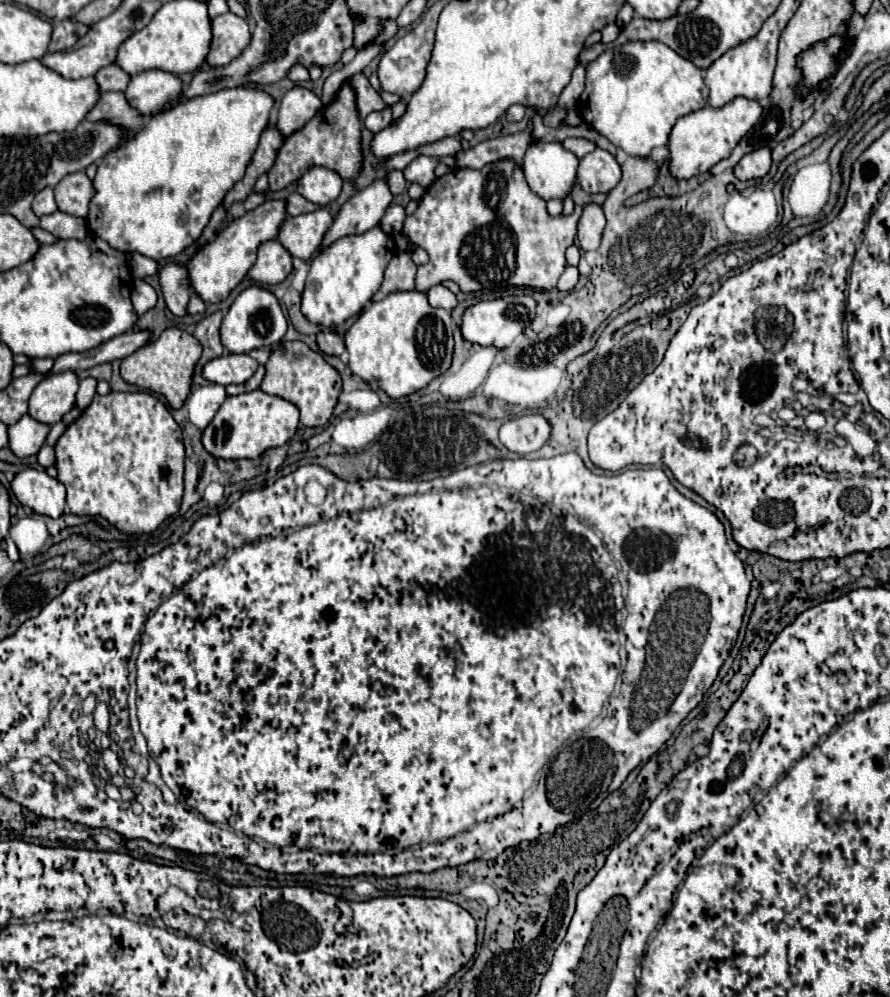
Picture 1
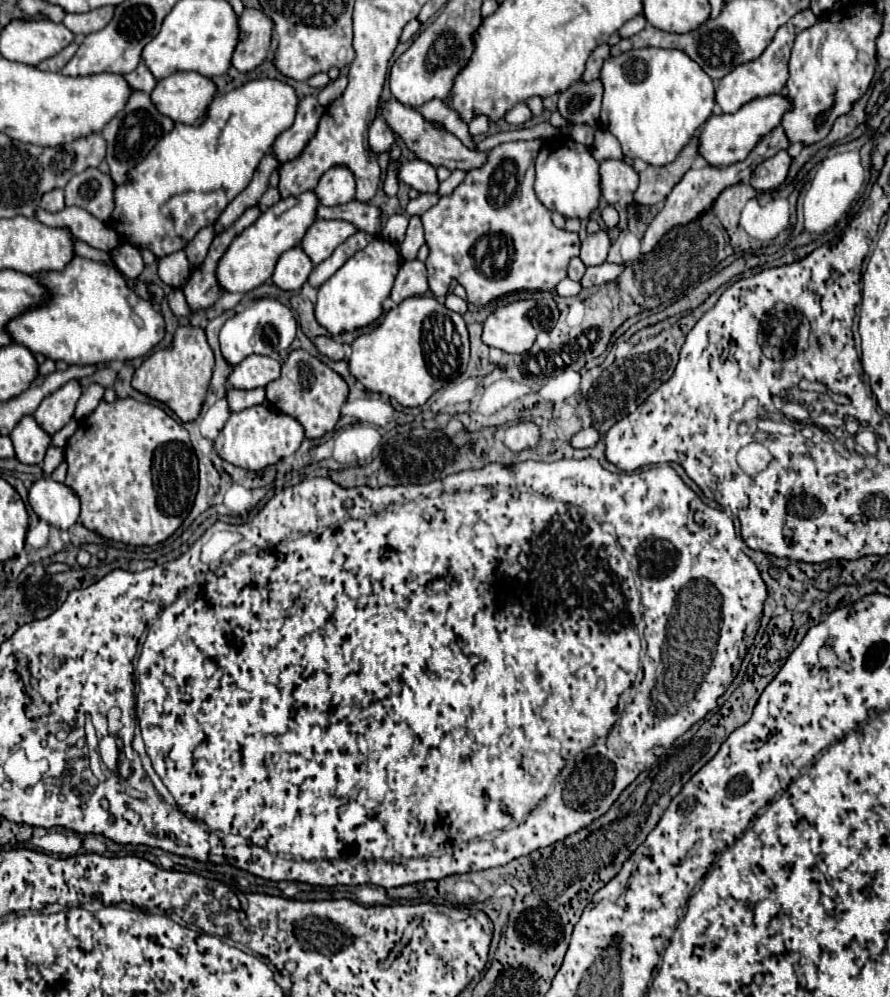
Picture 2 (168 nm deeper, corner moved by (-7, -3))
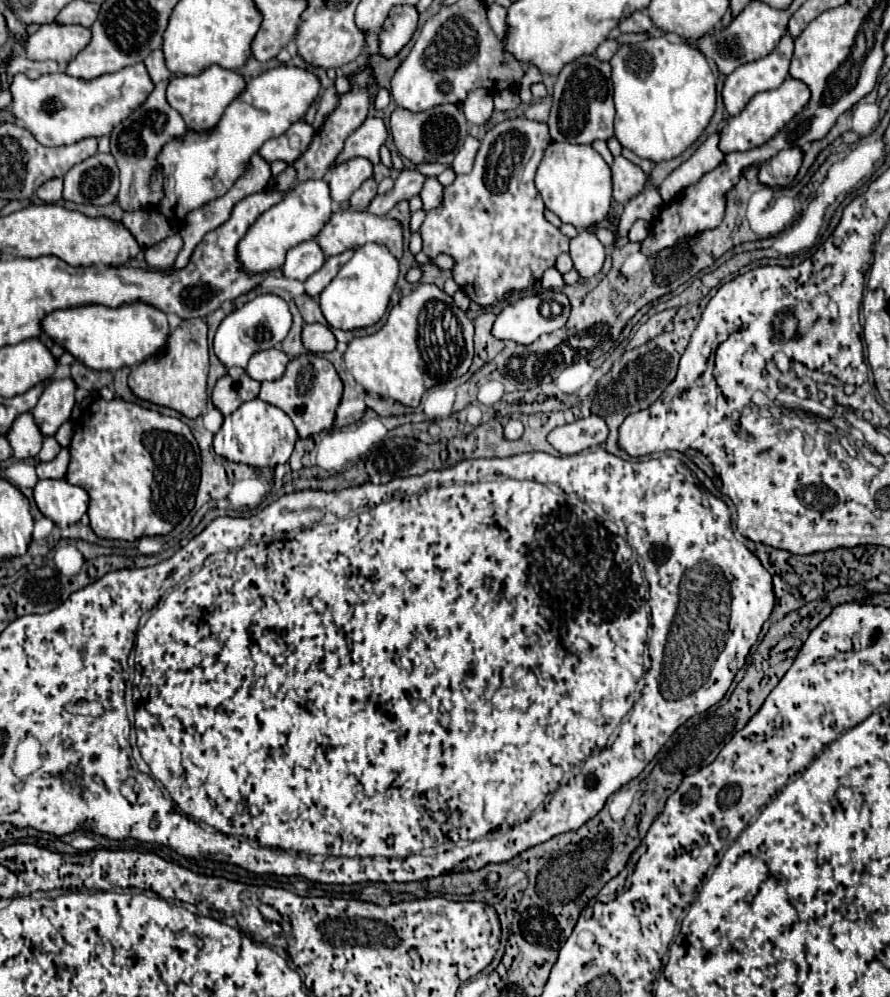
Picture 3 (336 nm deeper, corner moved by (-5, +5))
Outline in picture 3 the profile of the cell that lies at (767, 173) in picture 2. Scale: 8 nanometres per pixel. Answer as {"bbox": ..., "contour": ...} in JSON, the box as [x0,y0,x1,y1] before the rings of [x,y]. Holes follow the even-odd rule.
{"bbox":[759,147,803,187],"contour":[[[797,147],[779,151],[775,157],[761,163],[759,181],[769,187],[789,185],[801,167],[801,157],[803,157],[803,153]]]}

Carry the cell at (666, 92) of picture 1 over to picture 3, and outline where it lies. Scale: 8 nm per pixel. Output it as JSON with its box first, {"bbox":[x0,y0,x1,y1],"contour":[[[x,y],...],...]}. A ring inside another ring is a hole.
{"bbox":[611,35,715,163],"contour":[[[665,35],[651,37],[635,45],[621,45],[611,57],[611,79],[613,79],[613,103],[617,109],[615,115],[615,137],[619,143],[643,159],[653,163],[673,159],[681,155],[707,127],[709,119],[715,113],[715,77],[701,51],[689,43],[671,43]]]}

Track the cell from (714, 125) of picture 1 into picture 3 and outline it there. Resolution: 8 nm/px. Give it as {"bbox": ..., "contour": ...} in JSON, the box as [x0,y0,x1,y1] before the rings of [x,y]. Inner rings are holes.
{"bbox":[719,77,809,153],"contour":[[[791,77],[777,89],[753,95],[739,115],[727,117],[725,127],[719,131],[719,149],[723,153],[749,151],[751,147],[767,143],[767,139],[771,139],[771,135],[775,135],[775,131],[783,129],[783,125],[789,119],[793,119],[799,111],[803,111],[803,107],[807,105],[807,99],[809,99],[807,85],[799,83],[797,79],[791,79]]]}

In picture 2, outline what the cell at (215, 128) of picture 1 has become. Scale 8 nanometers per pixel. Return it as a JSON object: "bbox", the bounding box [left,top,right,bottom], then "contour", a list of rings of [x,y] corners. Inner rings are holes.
{"bbox":[109,79,299,257],"contour":[[[279,79],[249,81],[231,93],[217,95],[209,105],[207,119],[199,127],[175,123],[175,129],[165,135],[135,169],[129,171],[131,185],[115,187],[115,209],[109,225],[119,233],[121,241],[139,249],[149,247],[157,257],[185,249],[197,231],[213,225],[221,211],[249,185],[261,157],[271,151],[279,133],[293,125],[297,103],[299,97],[295,89]]]}

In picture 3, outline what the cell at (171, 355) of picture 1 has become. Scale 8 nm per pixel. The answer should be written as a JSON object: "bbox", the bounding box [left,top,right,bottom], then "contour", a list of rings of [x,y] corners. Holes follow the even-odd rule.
{"bbox":[129,319,209,419],"contour":[[[193,319],[193,327],[187,327],[189,321],[185,321],[185,325],[181,323],[173,333],[169,333],[167,343],[161,351],[157,351],[155,355],[151,355],[149,359],[145,359],[143,363],[139,363],[131,373],[129,373],[129,387],[131,391],[151,403],[163,405],[163,407],[171,407],[175,411],[179,411],[181,415],[185,415],[187,419],[197,419],[207,403],[207,373],[209,373],[209,345],[207,345],[207,323],[203,319]]]}

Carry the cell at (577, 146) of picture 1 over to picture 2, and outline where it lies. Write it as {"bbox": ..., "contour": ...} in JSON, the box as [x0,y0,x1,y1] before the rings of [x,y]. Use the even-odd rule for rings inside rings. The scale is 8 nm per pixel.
{"bbox":[591,129,623,161],"contour":[[[599,129],[595,133],[595,143],[591,147],[591,155],[597,159],[597,161],[605,161],[605,159],[623,159],[623,153],[621,153],[621,145],[617,143],[617,139],[605,131],[605,129]]]}

